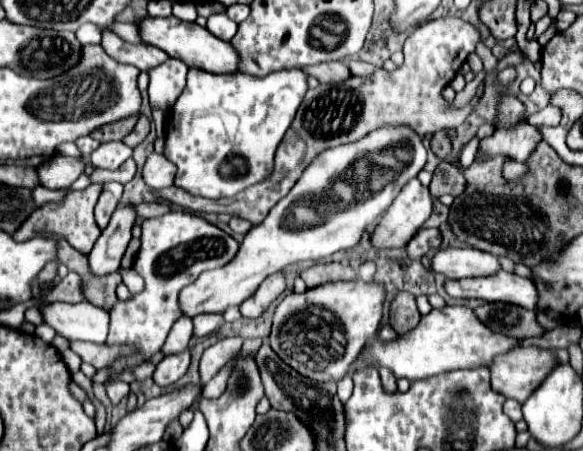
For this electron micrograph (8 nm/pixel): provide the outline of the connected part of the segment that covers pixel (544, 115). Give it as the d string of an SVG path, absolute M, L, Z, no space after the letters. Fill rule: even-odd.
M551 103L545 109L541 109L541 111L527 117L527 121L535 127L539 127L539 125L557 125L559 119L561 119L561 109L551 105Z

